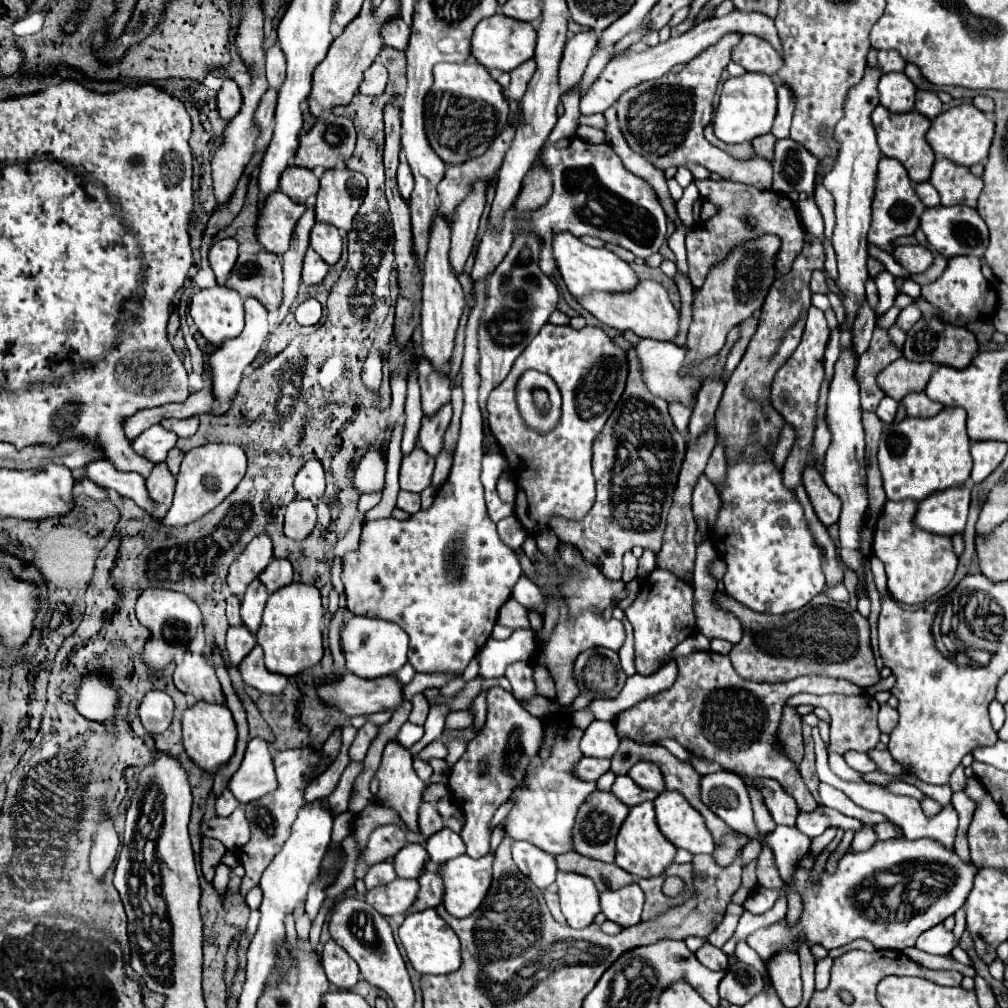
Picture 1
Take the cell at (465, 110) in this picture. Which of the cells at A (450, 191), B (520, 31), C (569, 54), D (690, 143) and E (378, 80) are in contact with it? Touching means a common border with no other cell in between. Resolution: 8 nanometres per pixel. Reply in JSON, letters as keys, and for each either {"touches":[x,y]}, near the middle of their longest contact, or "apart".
{"A":{"touches":[483,152]},"B":{"touches":[480,64]},"C":"apart","D":"apart","E":"apart"}

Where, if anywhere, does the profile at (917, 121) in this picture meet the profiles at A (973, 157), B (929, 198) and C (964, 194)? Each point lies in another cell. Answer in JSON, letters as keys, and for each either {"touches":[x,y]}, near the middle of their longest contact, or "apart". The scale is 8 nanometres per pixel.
{"A":{"touches":[928,141]},"B":{"touches":[921,182]},"C":{"touches":[931,169]}}

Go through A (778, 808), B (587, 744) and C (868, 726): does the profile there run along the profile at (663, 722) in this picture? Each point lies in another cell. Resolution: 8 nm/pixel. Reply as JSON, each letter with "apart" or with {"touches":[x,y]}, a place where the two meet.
{"A":{"touches":[782,788]},"B":{"touches":[616,729]},"C":{"touches":[823,694]}}

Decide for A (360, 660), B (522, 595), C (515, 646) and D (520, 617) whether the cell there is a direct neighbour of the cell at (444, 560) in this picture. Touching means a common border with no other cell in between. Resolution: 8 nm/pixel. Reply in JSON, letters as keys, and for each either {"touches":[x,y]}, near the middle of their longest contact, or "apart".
{"A":{"touches":[389,621]},"B":{"touches":[515,584]},"C":{"touches":[484,645]},"D":{"touches":[500,607]}}

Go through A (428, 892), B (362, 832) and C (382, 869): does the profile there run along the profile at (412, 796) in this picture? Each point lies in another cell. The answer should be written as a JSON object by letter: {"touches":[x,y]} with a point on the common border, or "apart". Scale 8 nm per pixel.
{"A":"apart","B":{"touches":[394,811]},"C":"apart"}

